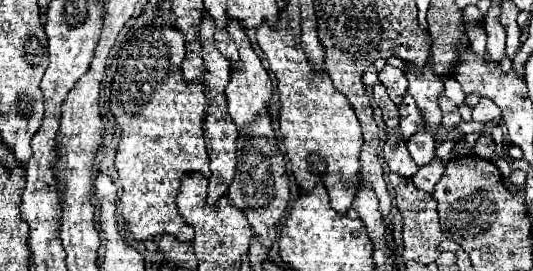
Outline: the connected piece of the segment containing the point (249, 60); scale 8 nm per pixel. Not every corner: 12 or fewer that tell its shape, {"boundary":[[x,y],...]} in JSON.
{"boundary":[[229,20],[239,62],[225,88],[235,126],[269,106],[273,84],[243,26]]}

